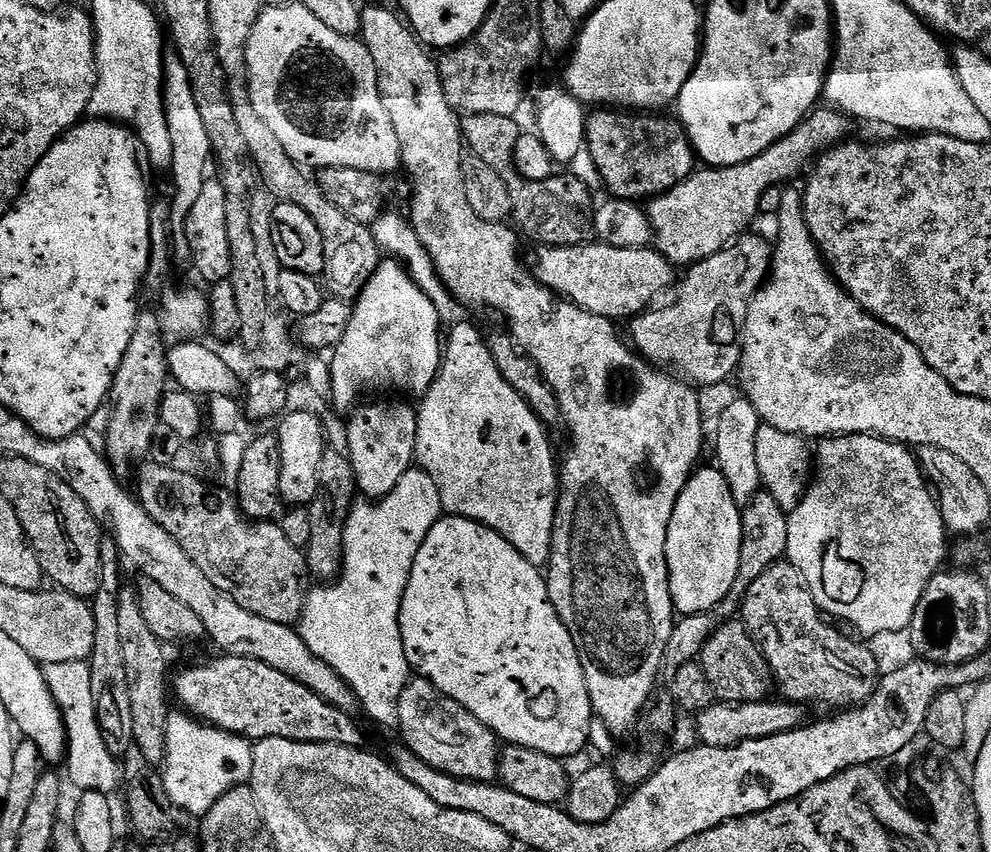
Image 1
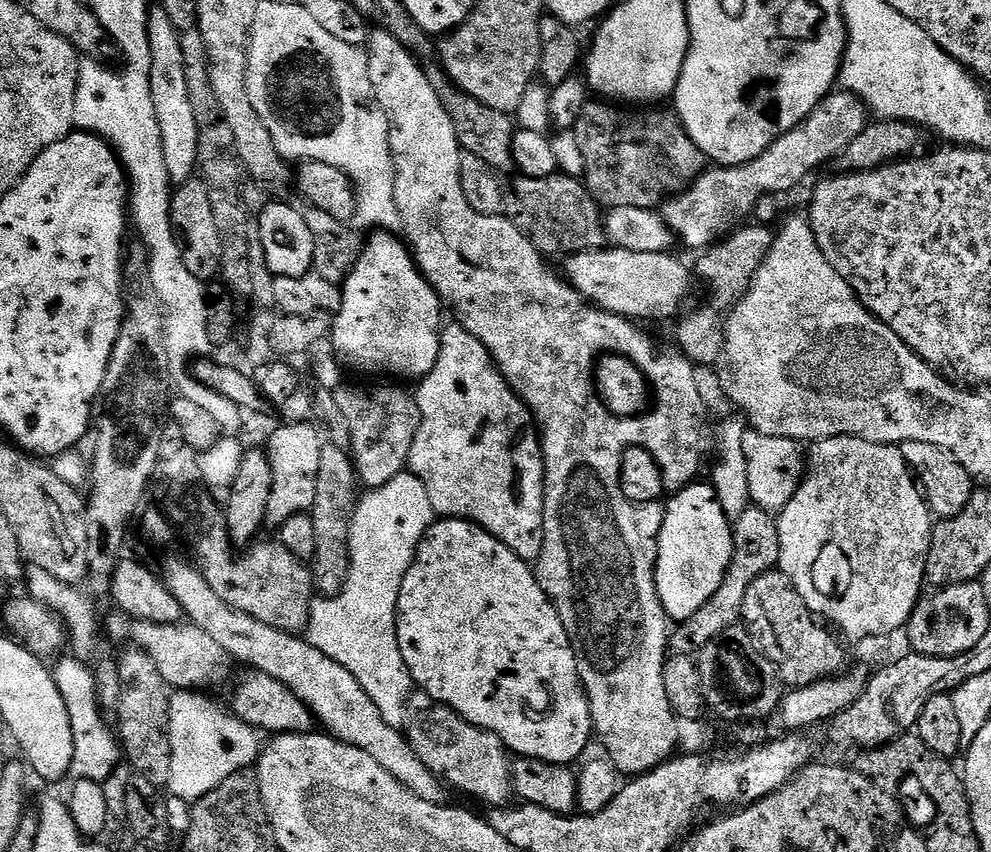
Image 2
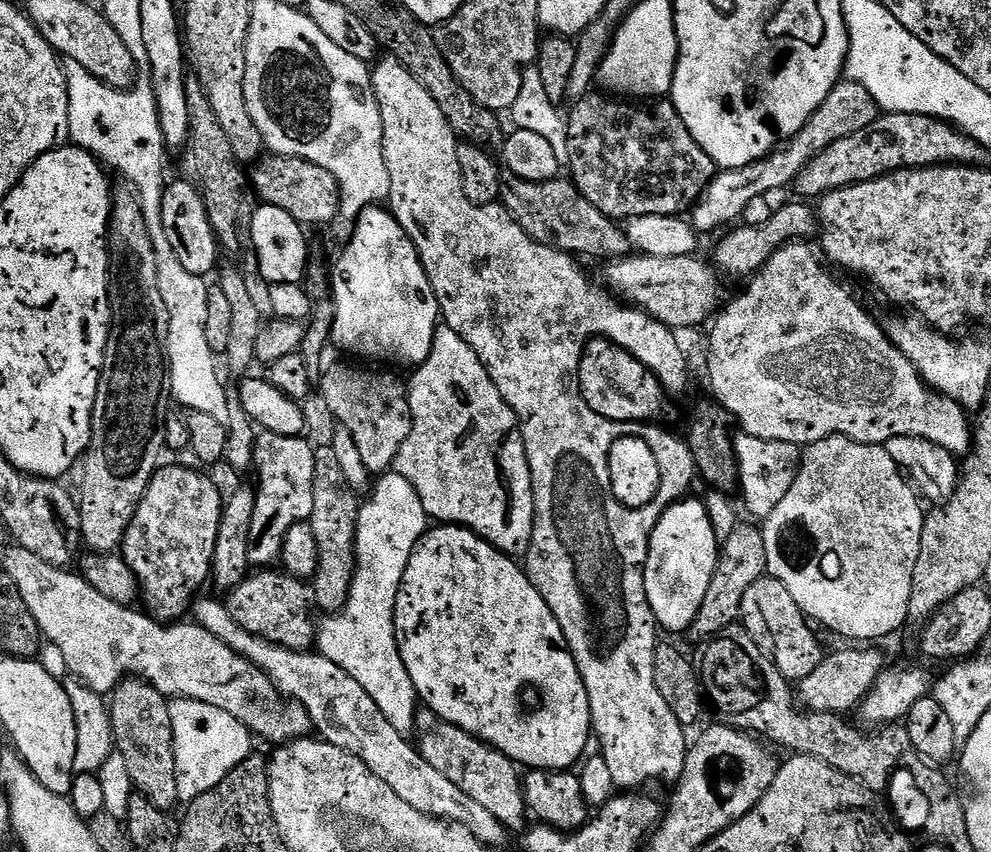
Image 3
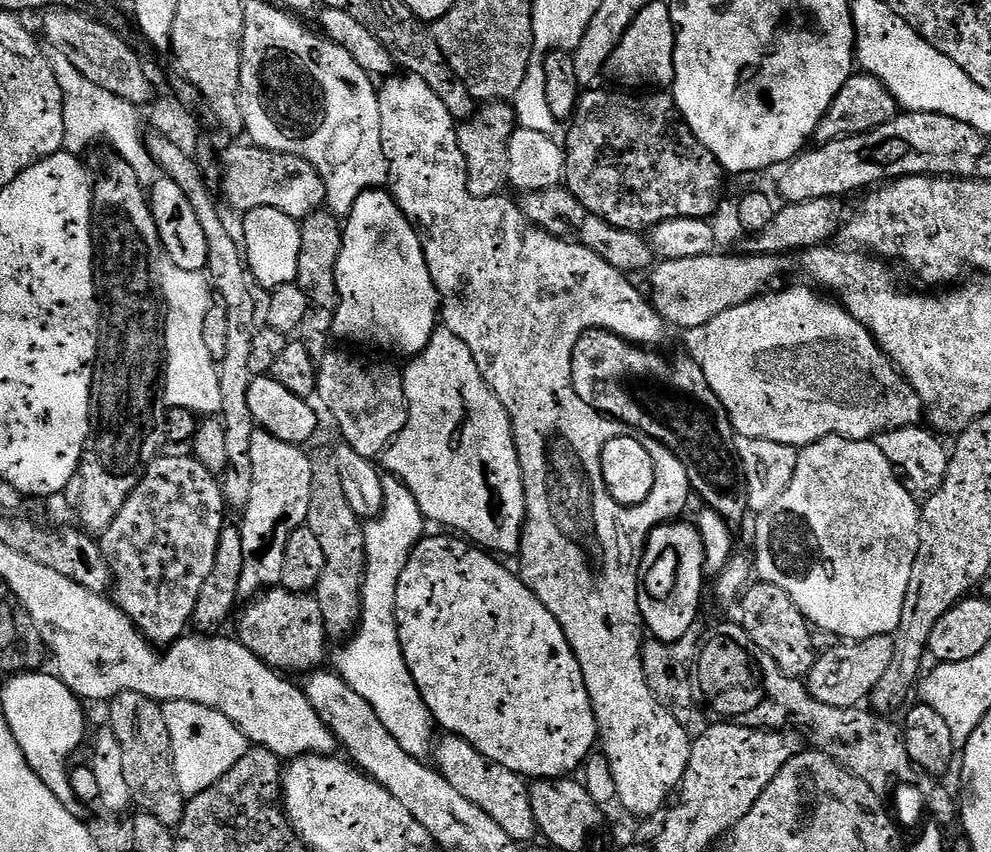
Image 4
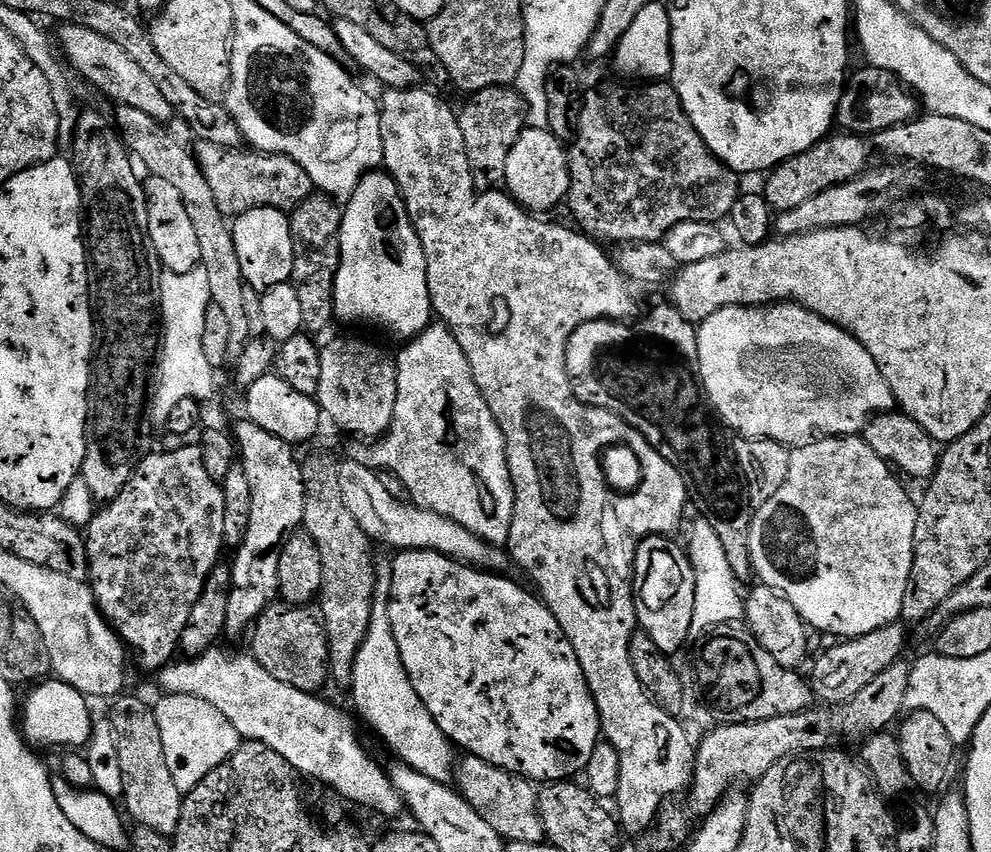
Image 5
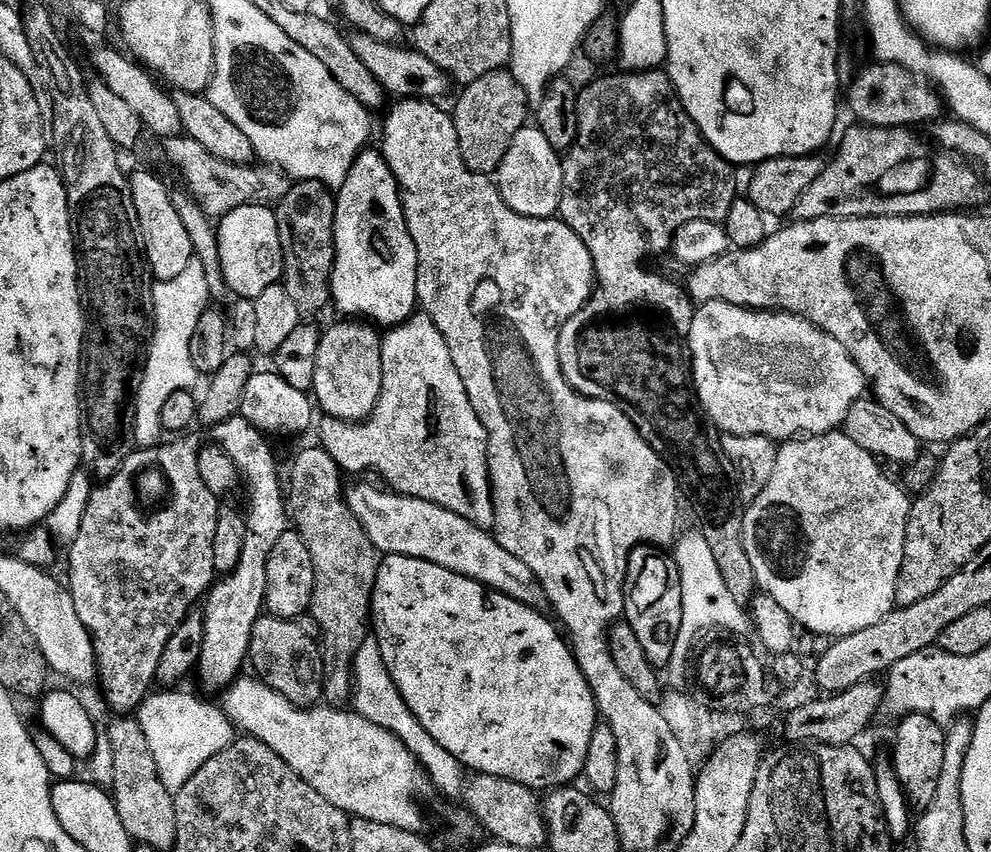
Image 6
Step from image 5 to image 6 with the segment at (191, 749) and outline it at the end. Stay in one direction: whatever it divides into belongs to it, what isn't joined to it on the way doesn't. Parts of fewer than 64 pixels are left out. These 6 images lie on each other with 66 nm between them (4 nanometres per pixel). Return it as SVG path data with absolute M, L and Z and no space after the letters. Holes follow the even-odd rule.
M164 690L159 693L161 696L150 694L138 709L138 719L146 740L150 742L160 780L173 794L183 792L186 782L190 782L210 758L226 751L234 739L234 725L223 707L216 705L215 708L188 692L180 691L184 690Z

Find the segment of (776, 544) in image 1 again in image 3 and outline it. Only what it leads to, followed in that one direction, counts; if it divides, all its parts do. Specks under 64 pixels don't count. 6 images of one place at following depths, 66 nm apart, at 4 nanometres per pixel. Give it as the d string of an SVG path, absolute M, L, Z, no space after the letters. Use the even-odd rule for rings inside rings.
M744 522L737 523L733 532L723 537L720 560L716 563L716 569L710 578L710 590L706 590L706 598L702 598L702 606L692 623L690 629L691 635L711 638L724 628L733 627L740 620L740 607L742 606L742 598L746 598L746 590L750 590L750 586L754 586L754 582L765 575L765 572L766 542L764 541L763 531L757 525L755 528L752 524L744 524Z

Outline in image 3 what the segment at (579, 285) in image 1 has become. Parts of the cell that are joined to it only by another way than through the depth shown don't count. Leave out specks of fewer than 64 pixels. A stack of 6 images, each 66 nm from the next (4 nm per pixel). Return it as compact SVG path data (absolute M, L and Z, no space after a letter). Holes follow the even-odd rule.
M629 254L613 259L607 265L609 268L604 272L603 283L617 297L643 308L652 319L662 322L668 328L700 326L704 324L704 319L707 321L721 307L722 276L709 261L708 265L706 261L696 259L695 255L652 257Z

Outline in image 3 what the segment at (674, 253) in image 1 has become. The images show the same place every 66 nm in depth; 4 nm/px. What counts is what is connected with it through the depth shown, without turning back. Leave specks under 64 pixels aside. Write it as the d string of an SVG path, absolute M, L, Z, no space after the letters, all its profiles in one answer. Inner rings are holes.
M844 78L839 84L826 94L826 102L814 110L814 114L798 130L798 134L791 136L788 141L781 143L771 156L754 162L750 166L741 168L730 168L727 170L717 171L712 177L712 181L705 188L700 199L696 201L690 212L690 223L693 228L700 234L712 232L715 228L723 229L733 222L739 221L746 210L746 205L751 199L758 195L768 196L776 192L779 188L784 188L795 183L800 171L813 160L826 146L834 146L838 138L846 138L850 134L864 132L870 122L874 122L882 115L882 109L876 104L874 98L858 82ZM692 215L692 216L691 216ZM731 220L735 220L732 221ZM729 223L729 224L728 224ZM723 224L728 224L724 225Z

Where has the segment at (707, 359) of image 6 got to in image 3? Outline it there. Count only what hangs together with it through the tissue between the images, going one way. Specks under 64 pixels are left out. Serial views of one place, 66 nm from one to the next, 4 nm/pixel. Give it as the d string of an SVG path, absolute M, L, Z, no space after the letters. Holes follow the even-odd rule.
M793 242L781 245L780 249L764 264L764 267L747 281L747 284L749 283L748 289L737 300L732 300L729 304L727 301L719 315L711 321L711 324L713 323L712 330L710 329L707 333L710 368L707 383L710 387L712 386L713 394L711 393L711 395L714 397L715 403L723 406L735 423L736 420L740 423L740 426L738 426L740 432L750 434L754 438L766 438L767 440L807 446L819 440L825 440L827 436L845 436L854 442L884 446L887 445L890 438L917 436L918 438L926 438L935 444L940 444L950 453L967 453L973 443L974 432L969 425L968 428L964 425L965 408L958 401L952 400L949 396L944 396L941 392L931 388L920 377L920 371L906 358L906 354L902 354L902 350L898 350L898 346L894 346L894 342L888 336L887 331L881 325L879 328L876 325L875 318L820 265L821 257L819 255L816 257L812 253L810 245L811 243L808 242Z

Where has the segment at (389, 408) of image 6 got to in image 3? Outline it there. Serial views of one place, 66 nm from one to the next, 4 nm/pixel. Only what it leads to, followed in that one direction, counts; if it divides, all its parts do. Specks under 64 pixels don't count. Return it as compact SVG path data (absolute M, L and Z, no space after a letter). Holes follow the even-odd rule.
M446 326L437 327L426 362L419 364L413 372L416 373L413 374L412 380L407 381L412 429L406 442L402 442L402 446L398 450L394 471L402 474L402 478L406 478L406 482L410 482L410 486L414 486L414 490L418 490L418 498L422 498L422 506L433 521L440 524L459 524L461 528L468 528L486 542L493 544L499 552L505 552L507 556L513 558L523 557L532 541L532 527L536 515L534 514L534 490L530 478L530 466L526 458L526 446L522 442L520 422L517 420L514 410L508 405L506 398L502 398L498 386L494 386L488 373L488 367L480 361L478 354L474 354L471 346L458 334L454 334L454 330L450 330Z

